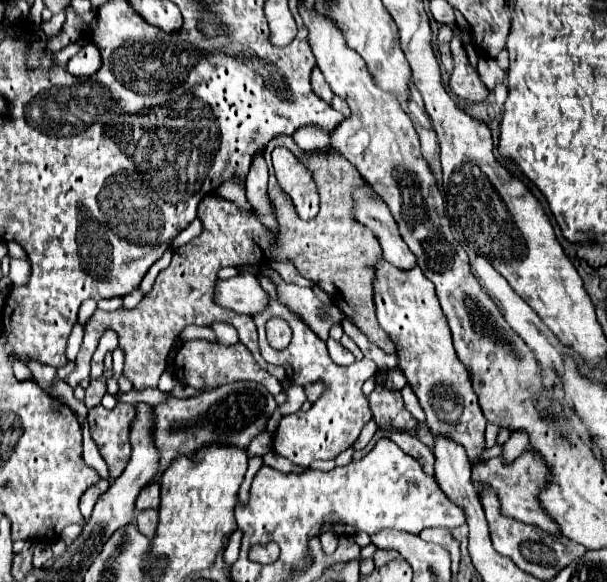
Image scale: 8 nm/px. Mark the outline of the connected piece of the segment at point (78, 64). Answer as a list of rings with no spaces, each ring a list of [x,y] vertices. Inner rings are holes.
[[[81,38],[77,43],[83,46],[83,49],[67,63],[67,69],[69,69],[69,73],[73,73],[75,77],[93,75],[93,73],[101,67],[99,47],[93,45],[93,43],[85,43],[84,38]]]

